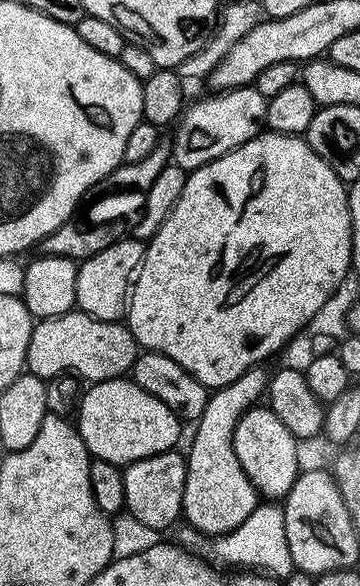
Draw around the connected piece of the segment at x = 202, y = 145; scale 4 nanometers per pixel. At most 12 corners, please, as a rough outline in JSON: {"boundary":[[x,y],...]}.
{"boundary":[[253,85],[207,93],[169,139],[190,173],[264,130]]}

